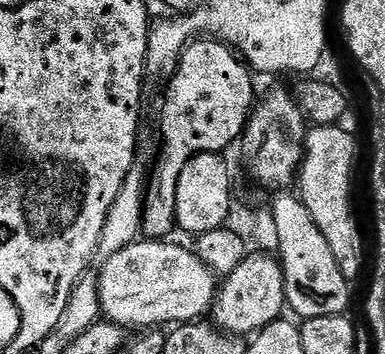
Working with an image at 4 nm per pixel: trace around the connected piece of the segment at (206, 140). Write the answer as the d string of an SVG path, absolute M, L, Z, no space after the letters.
M196 39L189 44L188 48L180 54L180 66L176 68L176 73L170 78L172 85L168 89L168 94L164 97L164 110L160 113L160 158L154 161L154 168L151 170L150 176L146 182L144 191L144 218L142 219L142 233L148 239L164 239L169 236L171 229L177 228L176 223L176 192L178 191L178 175L182 175L182 167L186 167L186 163L190 163L192 157L197 157L199 153L219 153L223 154L224 149L228 149L237 144L244 135L244 129L248 126L248 118L253 109L254 98L257 96L258 89L252 86L254 74L247 64L238 56L235 49L231 45L226 45L222 41L215 39Z

